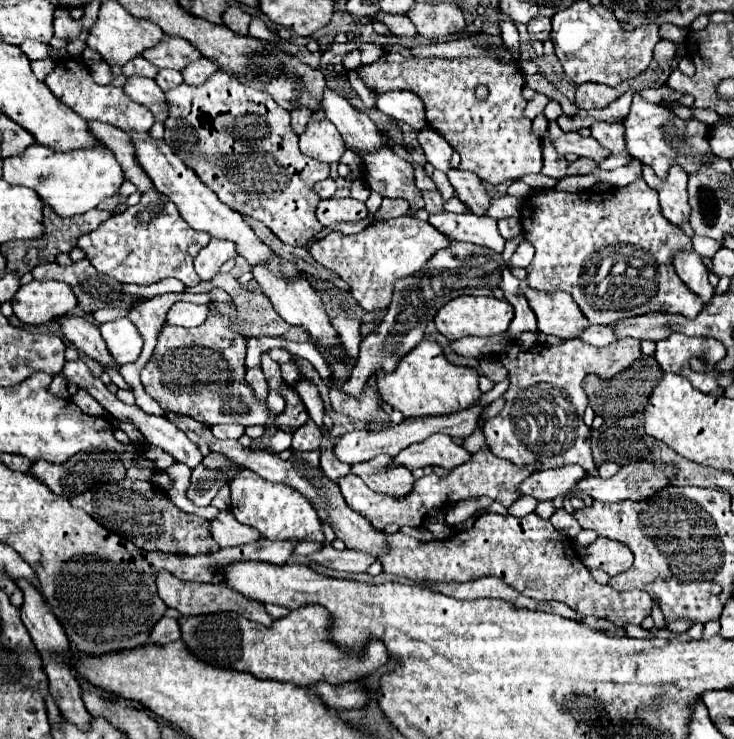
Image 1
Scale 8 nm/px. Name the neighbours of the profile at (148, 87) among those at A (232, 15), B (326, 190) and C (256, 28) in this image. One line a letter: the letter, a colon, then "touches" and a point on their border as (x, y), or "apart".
A: apart
B: apart
C: apart

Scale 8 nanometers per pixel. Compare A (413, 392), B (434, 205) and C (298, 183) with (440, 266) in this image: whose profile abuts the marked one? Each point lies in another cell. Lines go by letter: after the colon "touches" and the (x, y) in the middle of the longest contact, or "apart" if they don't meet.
A: touches (400, 360)
B: apart
C: apart

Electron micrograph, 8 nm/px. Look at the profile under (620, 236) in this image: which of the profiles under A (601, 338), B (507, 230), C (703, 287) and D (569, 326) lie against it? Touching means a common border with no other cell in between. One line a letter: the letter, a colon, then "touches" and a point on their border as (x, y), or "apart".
A: touches (601, 324)
B: touches (521, 224)
C: touches (682, 280)
D: touches (565, 292)

